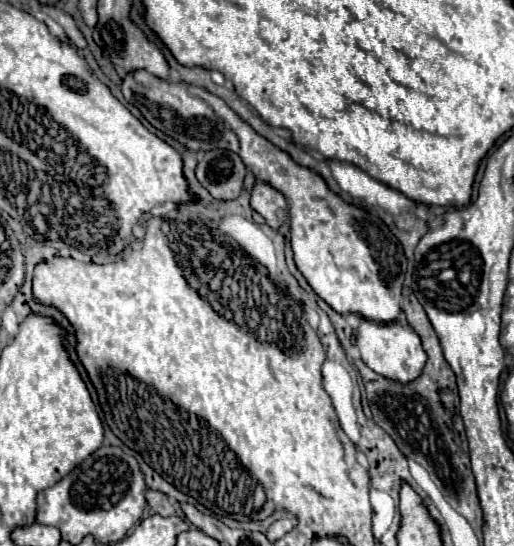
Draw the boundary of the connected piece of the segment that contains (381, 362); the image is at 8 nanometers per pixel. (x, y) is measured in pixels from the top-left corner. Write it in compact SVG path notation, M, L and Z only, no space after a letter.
M358 317L358 319L360 319L360 325L356 329L356 347L360 349L362 361L370 369L400 383L408 383L420 375L426 363L426 353L420 345L418 333L408 323L402 323L400 319L390 323L376 323L364 317Z

